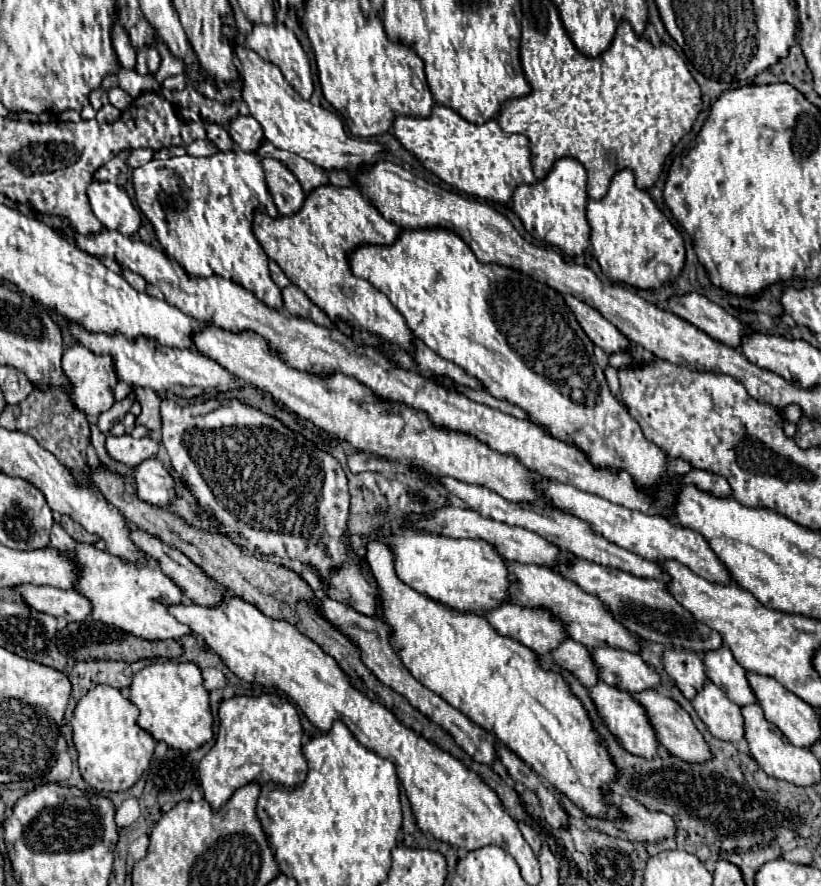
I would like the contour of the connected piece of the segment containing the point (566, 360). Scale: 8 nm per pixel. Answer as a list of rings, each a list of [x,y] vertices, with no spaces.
[[[401,230],[391,246],[363,244],[351,250],[347,258],[351,272],[381,290],[403,314],[409,330],[433,352],[479,378],[495,398],[527,410],[533,422],[541,424],[549,434],[581,448],[593,466],[623,468],[641,488],[651,488],[669,480],[665,468],[667,454],[645,438],[641,426],[629,416],[627,408],[613,398],[605,374],[593,356],[595,344],[583,332],[563,296],[553,292],[551,286],[519,270],[499,264],[481,264],[467,242],[451,234],[451,230]]]

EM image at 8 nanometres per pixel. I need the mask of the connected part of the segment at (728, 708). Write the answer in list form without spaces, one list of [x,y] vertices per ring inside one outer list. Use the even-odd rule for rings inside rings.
[[[713,682],[705,684],[705,688],[691,702],[713,736],[727,742],[739,742],[745,738],[741,706],[731,702]]]

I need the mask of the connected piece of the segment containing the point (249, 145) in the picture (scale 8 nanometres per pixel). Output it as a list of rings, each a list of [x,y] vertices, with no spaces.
[[[239,114],[239,118],[235,118],[235,122],[229,126],[229,134],[233,142],[245,152],[257,152],[259,144],[263,142],[263,128],[253,116]]]

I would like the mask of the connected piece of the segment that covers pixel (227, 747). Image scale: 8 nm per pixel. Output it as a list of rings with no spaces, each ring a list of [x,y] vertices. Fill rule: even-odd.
[[[279,694],[233,696],[219,706],[219,732],[213,748],[199,764],[199,780],[205,800],[217,810],[235,790],[249,782],[277,782],[287,788],[301,784],[307,776],[307,760],[301,748],[303,728],[297,708]]]

